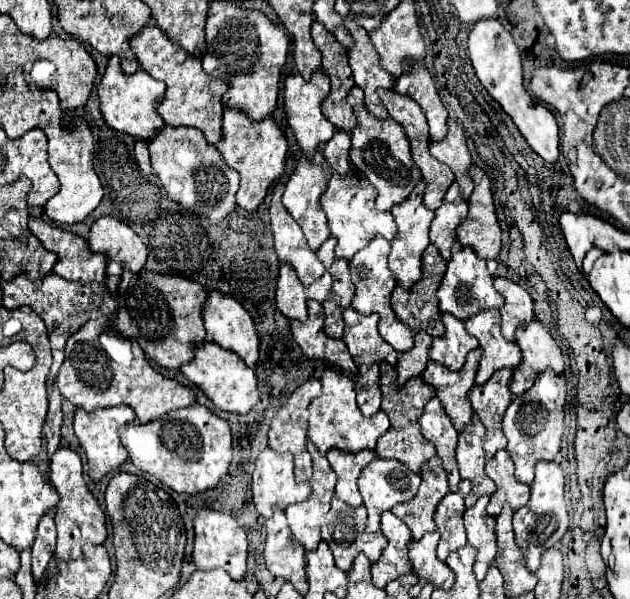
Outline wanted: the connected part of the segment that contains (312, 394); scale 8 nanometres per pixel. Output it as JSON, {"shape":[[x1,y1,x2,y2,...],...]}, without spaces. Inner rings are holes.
{"shape":[[308,379,304,385,300,385,292,395,290,399,280,407,278,415,274,417,272,421,272,427,270,427,270,433,268,433,268,445,274,449,274,451,290,451,294,455,294,473,296,473,296,479,298,483,304,483,304,481,310,481,310,475,312,475,312,457,306,449,306,431,308,431,308,405,312,399,316,399,320,395,322,387,320,387,320,381,318,379]]}

